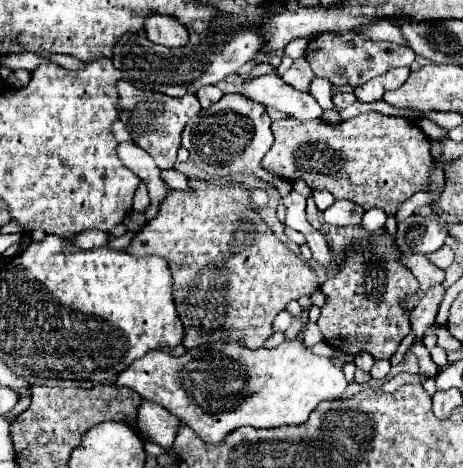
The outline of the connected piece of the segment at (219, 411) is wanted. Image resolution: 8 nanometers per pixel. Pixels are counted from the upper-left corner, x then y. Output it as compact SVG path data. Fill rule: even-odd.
M309 321L303 323L295 339L283 341L275 349L247 349L245 345L239 345L239 341L223 341L219 349L215 349L213 345L205 345L203 349L187 349L181 357L173 357L161 349L153 349L151 353L145 353L145 357L135 359L117 377L115 383L137 391L143 399L163 405L207 443L219 443L225 439L227 433L243 425L265 429L281 425L303 425L321 401L341 399L347 389L343 369L331 359L311 353L309 347L303 343L307 325Z

